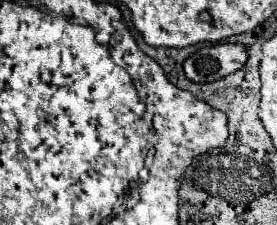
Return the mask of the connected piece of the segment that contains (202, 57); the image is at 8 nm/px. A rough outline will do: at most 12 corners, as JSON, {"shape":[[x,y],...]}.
{"shape":[[216,44],[184,62],[192,82],[214,82],[244,66],[242,44]]}

